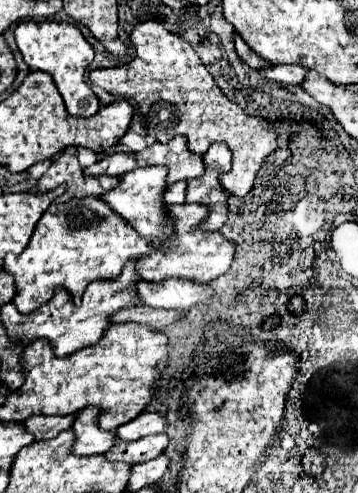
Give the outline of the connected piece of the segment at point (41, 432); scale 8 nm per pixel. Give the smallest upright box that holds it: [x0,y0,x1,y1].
[23,414,73,440]

